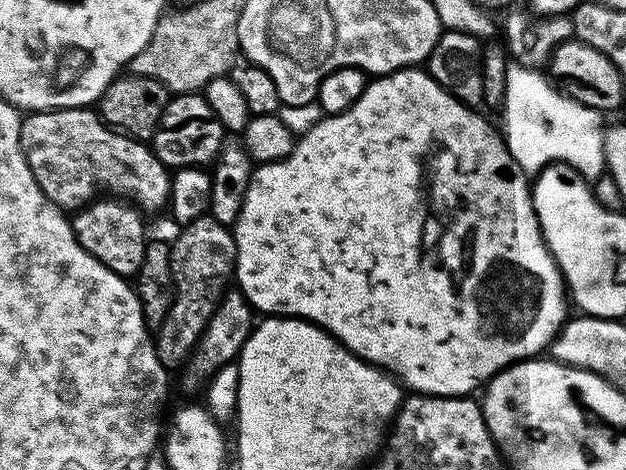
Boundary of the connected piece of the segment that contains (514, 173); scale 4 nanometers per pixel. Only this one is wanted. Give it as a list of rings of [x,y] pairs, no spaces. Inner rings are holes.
[[[404,68],[395,70],[392,74],[385,74],[368,81],[367,87],[363,89],[363,95],[347,110],[324,117],[322,119],[324,122],[317,123],[304,138],[300,137],[296,141],[295,149],[292,150],[288,158],[282,158],[279,162],[256,165],[249,188],[245,192],[245,200],[239,218],[233,227],[235,236],[233,278],[236,283],[239,281],[237,286],[243,297],[251,303],[258,313],[260,310],[260,315],[294,316],[302,318],[304,322],[314,322],[319,329],[330,331],[340,346],[344,346],[345,349],[350,350],[352,354],[357,355],[363,361],[378,366],[380,370],[390,371],[408,391],[417,394],[436,394],[446,398],[467,396],[475,392],[471,390],[477,389],[479,385],[480,389],[484,383],[494,378],[500,370],[506,370],[507,367],[515,365],[516,362],[542,355],[550,347],[552,338],[562,330],[564,322],[568,321],[567,306],[569,307],[569,302],[565,297],[565,287],[559,268],[555,265],[555,261],[551,259],[551,254],[547,251],[547,245],[543,242],[543,235],[539,233],[539,224],[535,221],[535,209],[531,207],[531,186],[529,185],[528,175],[524,174],[522,168],[513,160],[511,153],[507,151],[507,143],[502,133],[496,127],[494,130],[481,115],[475,113],[479,112],[476,112],[472,107],[464,106],[458,98],[447,93],[443,87],[435,83],[426,69]]]

